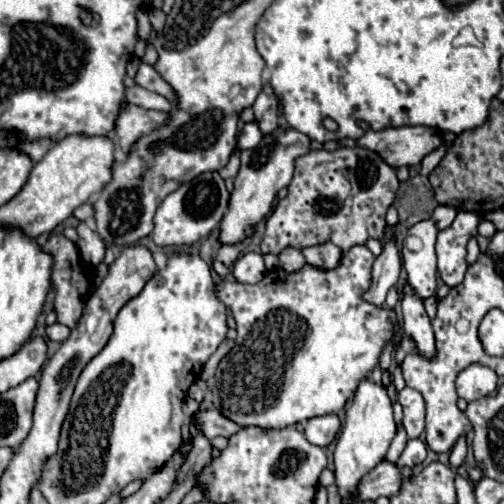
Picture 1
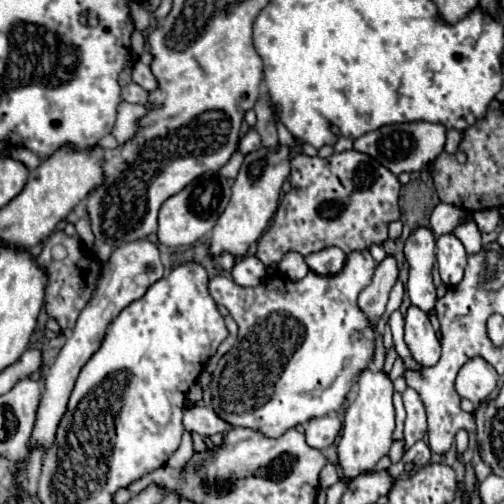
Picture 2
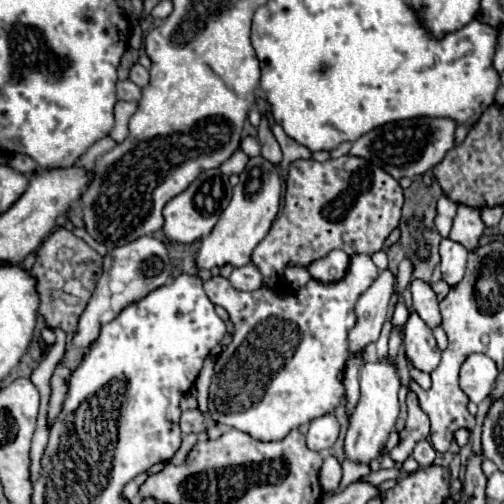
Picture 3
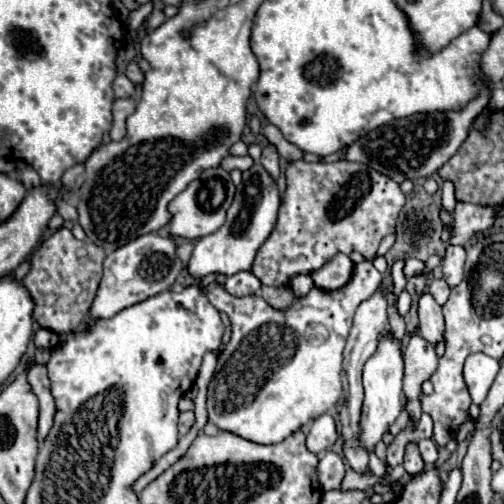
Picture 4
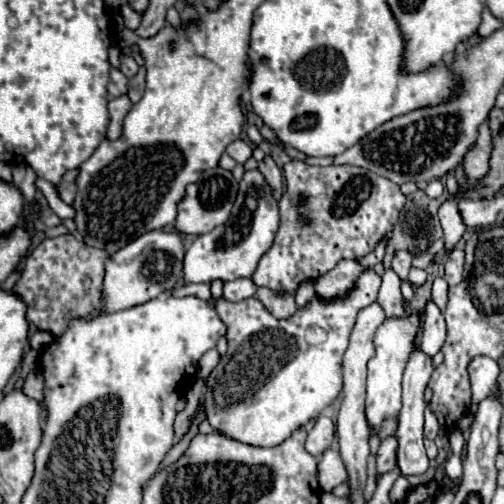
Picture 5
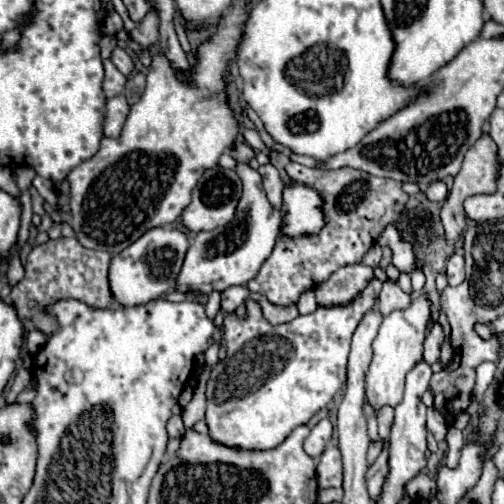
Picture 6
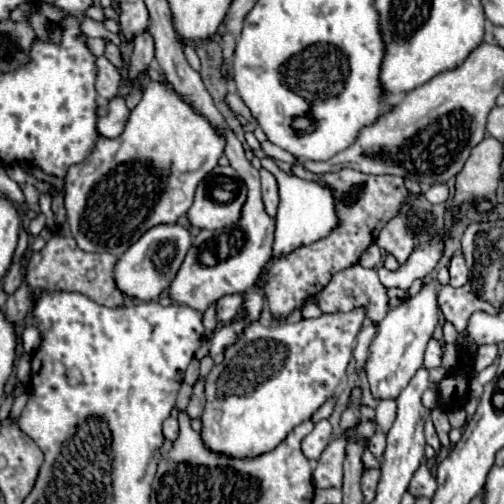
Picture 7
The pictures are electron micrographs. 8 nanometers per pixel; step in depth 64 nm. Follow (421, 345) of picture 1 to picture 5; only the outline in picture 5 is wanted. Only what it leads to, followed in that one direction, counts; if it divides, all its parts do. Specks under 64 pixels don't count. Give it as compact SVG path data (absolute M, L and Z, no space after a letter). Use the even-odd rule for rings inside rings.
M416 350L412 354L412 360L408 362L408 368L404 370L404 380L402 380L402 388L404 388L404 404L402 410L398 414L398 428L396 428L396 440L398 440L398 450L396 450L396 466L404 476L414 476L414 474L424 474L428 470L428 456L424 450L424 410L426 410L426 402L424 402L424 390L428 386L430 374L432 374L432 358L424 356L424 352Z

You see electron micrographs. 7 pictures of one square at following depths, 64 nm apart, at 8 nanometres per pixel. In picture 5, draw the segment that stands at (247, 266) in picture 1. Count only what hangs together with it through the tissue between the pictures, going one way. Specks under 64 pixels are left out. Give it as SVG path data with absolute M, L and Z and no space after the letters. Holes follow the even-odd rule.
M232 280L228 284L224 284L224 294L222 298L228 302L240 302L244 298L250 298L256 294L256 286L252 284L252 280Z

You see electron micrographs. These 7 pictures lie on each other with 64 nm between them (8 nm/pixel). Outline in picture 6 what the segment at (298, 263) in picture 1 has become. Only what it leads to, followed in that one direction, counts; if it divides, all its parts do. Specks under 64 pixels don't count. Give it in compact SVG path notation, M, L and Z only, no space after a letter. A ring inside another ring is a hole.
M304 292L304 296L300 296L300 300L298 300L296 306L298 306L300 314L312 314L318 308L314 292Z

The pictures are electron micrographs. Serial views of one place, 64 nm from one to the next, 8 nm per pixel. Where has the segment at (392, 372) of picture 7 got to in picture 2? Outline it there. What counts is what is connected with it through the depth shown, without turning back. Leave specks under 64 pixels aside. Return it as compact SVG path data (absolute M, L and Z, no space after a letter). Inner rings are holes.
M366 368L360 372L358 378L358 396L352 402L352 406L346 410L346 420L344 420L344 430L342 438L338 444L338 460L340 468L346 480L354 480L358 474L370 470L376 466L376 462L388 454L392 446L392 432L394 432L394 384L390 376L384 370L372 370Z

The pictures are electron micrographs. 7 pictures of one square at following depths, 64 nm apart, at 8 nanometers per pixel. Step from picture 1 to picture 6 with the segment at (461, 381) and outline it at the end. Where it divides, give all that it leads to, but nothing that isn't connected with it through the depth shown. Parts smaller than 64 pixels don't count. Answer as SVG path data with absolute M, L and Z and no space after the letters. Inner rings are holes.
M484 362L484 364L480 364L480 368L476 370L476 384L474 384L474 392L472 392L476 402L482 400L486 388L490 386L490 382L492 382L492 378L494 378L494 372L496 372L496 364L494 364L494 362Z

